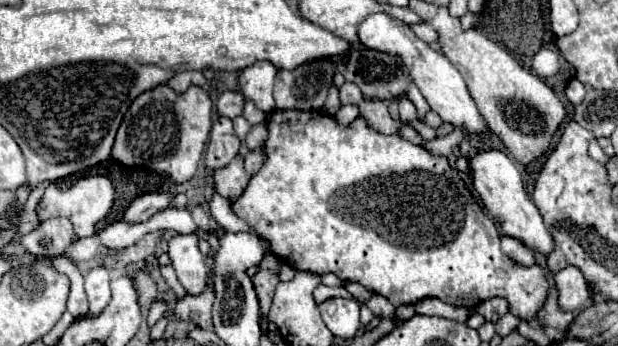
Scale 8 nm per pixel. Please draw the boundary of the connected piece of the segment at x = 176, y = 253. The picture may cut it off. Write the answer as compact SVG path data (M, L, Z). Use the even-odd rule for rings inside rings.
M195 233L171 237L169 257L185 291L199 295L207 285L207 265L199 251L199 237Z

